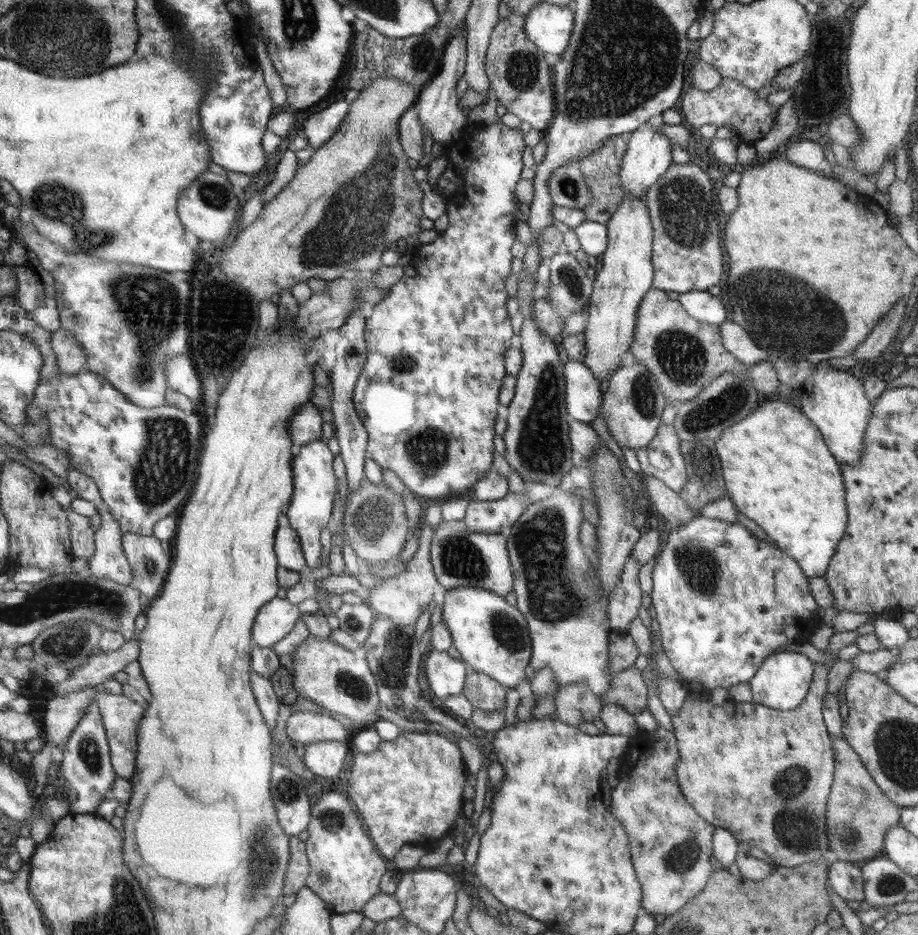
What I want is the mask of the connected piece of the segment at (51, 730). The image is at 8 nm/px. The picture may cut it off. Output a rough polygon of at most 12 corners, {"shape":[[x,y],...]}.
{"shape":[[104,687],[54,693],[40,721],[46,744],[65,747]]}

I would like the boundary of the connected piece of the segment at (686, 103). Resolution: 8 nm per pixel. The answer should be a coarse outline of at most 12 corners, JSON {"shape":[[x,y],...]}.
{"shape":[[722,77],[711,92],[692,88],[682,120],[729,126],[753,146],[774,126],[772,97]]}

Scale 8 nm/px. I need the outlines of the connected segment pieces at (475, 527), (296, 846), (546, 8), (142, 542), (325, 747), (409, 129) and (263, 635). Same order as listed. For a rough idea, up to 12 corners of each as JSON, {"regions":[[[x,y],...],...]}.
{"regions":[[[526,497],[469,502],[469,531],[498,534],[523,513]],[[289,836],[291,859],[285,893],[306,886],[312,871],[308,848],[297,836]],[[540,1],[523,31],[543,54],[562,56],[572,6]],[[124,533],[132,584],[160,595],[172,551],[158,537]],[[314,742],[300,748],[317,778],[339,776],[350,742]],[[418,107],[398,120],[403,151],[417,161],[423,156],[424,132]],[[274,597],[258,611],[252,642],[272,647],[290,634],[300,611]]]}

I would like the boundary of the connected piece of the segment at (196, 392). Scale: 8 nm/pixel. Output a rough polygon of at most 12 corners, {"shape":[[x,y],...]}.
{"shape":[[190,356],[164,362],[169,388],[193,399],[202,394],[201,377]]}

